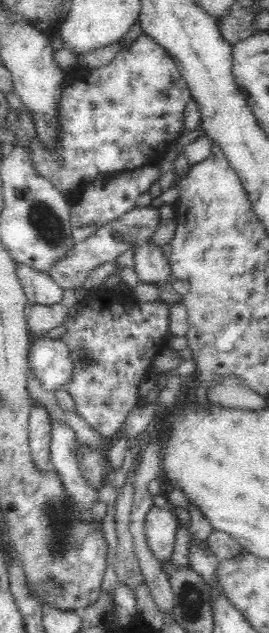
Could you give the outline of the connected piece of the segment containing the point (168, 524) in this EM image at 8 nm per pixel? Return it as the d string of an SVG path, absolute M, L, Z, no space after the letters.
M155 504L145 515L147 543L159 562L169 562L174 549L178 521L172 510Z

